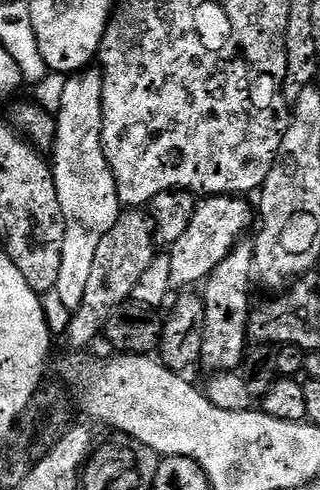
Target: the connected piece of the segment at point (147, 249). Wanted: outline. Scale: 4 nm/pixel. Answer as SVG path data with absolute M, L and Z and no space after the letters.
M138 207L123 210L115 221L114 227L98 243L93 270L90 273L82 303L71 314L72 319L66 329L66 339L71 350L85 350L97 336L101 336L115 310L131 298L135 284L142 279L143 272L150 267L155 254L155 229L151 216Z

